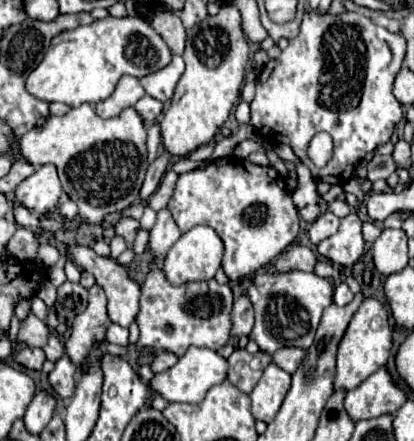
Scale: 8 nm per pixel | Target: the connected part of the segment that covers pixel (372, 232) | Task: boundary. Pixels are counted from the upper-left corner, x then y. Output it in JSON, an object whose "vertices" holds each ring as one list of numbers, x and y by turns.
{"vertices":[[364,221,362,233,364,233,364,241,366,241,366,243,374,243,374,241,376,241,376,237,380,237,382,229,380,229,378,225,374,225,372,221]]}

